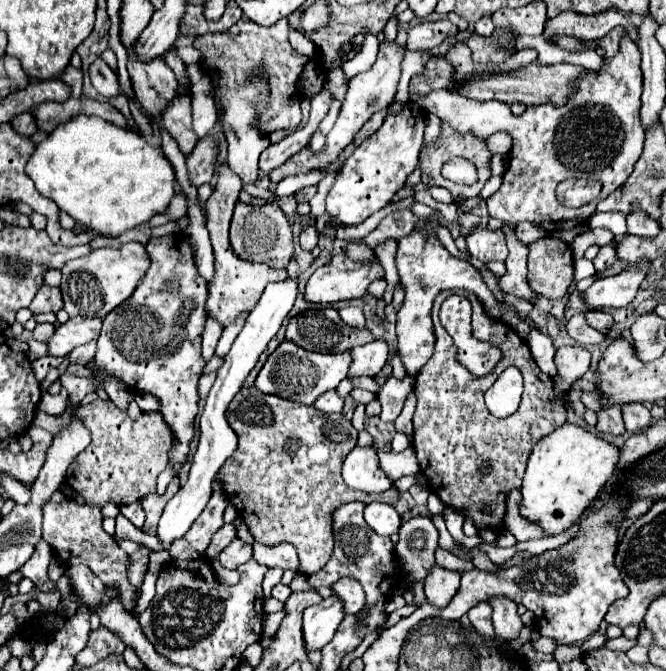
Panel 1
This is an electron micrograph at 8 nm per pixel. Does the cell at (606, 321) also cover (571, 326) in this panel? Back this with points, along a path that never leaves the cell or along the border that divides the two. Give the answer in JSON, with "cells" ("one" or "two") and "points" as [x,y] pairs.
{"cells":"two","points":[[585,313],[588,325],[590,325],[590,327],[593,327],[594,329],[596,329],[596,331],[599,331],[600,333],[603,333],[606,336]]}

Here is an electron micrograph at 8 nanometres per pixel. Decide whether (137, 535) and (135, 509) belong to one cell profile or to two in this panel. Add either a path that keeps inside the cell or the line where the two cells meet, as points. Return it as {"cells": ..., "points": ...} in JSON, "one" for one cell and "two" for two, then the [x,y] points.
{"cells":"two","points":[[120,514],[127,517],[138,529],[141,529]]}

